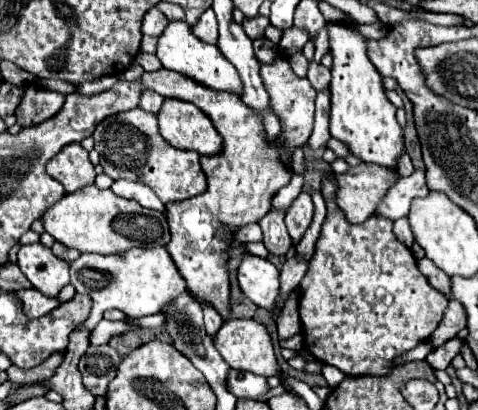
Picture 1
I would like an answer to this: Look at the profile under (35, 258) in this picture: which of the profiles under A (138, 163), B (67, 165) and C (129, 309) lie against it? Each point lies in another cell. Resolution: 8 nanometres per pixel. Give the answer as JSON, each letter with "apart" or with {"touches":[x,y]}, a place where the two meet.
{"A":"apart","B":"apart","C":{"touches":[68,272]}}

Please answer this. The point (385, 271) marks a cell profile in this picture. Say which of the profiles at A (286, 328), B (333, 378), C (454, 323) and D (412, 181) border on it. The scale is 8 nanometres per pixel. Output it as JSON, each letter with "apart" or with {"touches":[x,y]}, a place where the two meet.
{"A":{"touches":[298,317]},"B":{"touches":[335,367]},"C":{"touches":[439,322]},"D":{"touches":[383,217]}}

